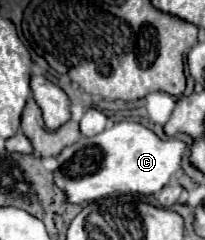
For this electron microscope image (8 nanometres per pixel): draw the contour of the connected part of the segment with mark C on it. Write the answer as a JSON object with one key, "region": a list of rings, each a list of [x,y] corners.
{"region":[[[116,122],[116,124],[108,126],[104,132],[90,136],[90,138],[82,136],[76,144],[64,148],[62,154],[58,156],[60,168],[54,172],[54,180],[56,180],[58,188],[62,188],[66,192],[66,198],[72,204],[94,202],[98,198],[118,196],[118,194],[152,196],[152,194],[158,194],[164,186],[168,186],[172,182],[174,174],[182,168],[180,162],[182,162],[184,152],[186,152],[186,144],[178,138],[160,140],[150,128],[146,128],[138,122]]]}

